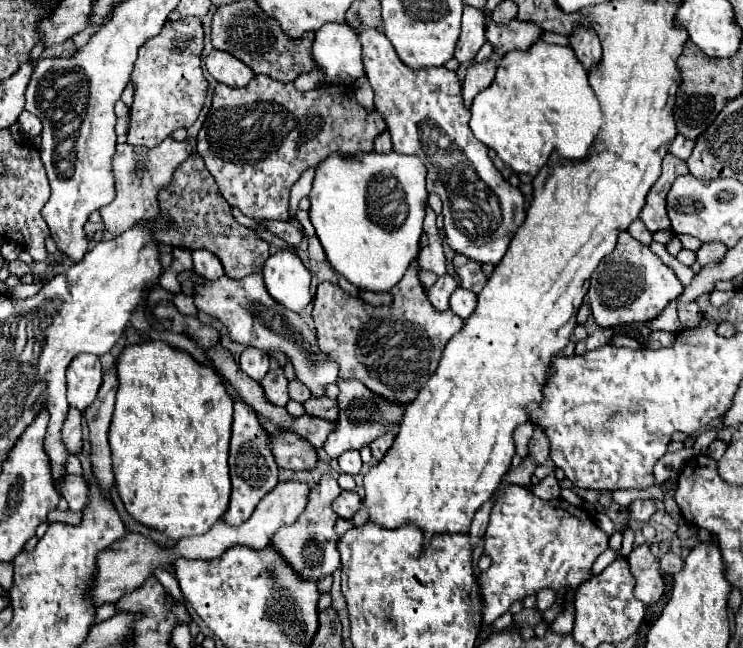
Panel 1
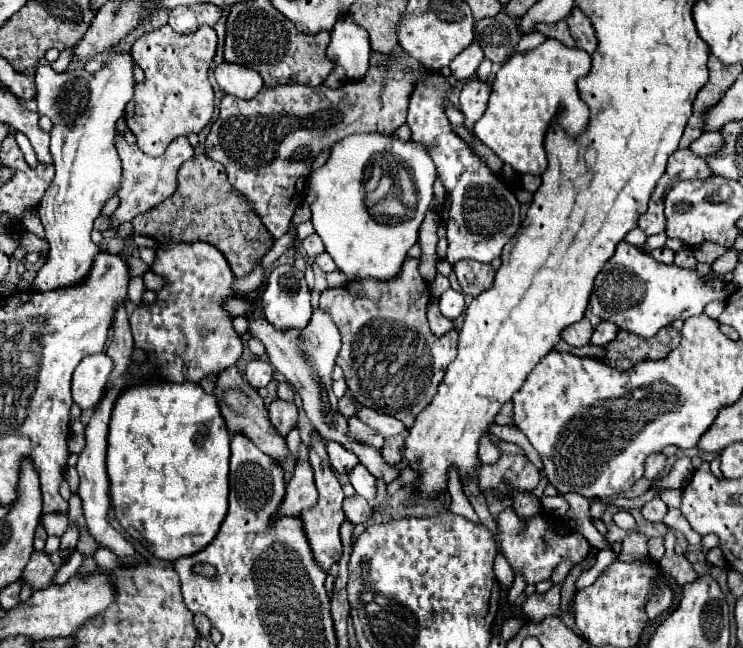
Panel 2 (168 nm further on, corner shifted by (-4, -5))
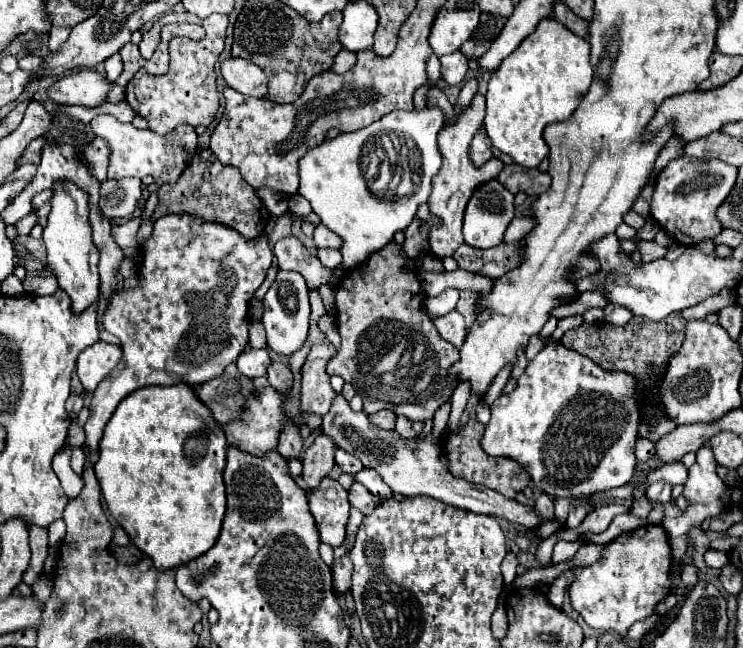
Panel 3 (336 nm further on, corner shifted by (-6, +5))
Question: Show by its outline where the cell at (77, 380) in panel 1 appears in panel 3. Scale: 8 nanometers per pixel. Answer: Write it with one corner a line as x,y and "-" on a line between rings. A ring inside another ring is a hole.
105,341
83,349
77,359
77,375
85,391
95,391
95,387
115,369
121,359
121,347

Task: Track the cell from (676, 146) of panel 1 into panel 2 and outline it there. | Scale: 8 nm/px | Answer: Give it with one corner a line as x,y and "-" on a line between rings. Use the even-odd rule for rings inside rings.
705,131
697,141
693,141
693,143
689,145
689,149
691,149
695,155
699,155
699,157
707,157
709,153
717,151
717,149
721,147
721,143
723,143
721,133
717,133
717,131

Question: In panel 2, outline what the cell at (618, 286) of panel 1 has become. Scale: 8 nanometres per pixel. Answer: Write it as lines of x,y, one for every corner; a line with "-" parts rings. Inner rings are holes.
621,241
615,255
597,275
589,305
601,321
611,321
619,329
637,333
641,337
651,337
675,319
685,321
689,317
701,315
705,305
713,299
727,299
723,293
723,277
701,277
693,271
677,267
675,263
659,263
643,249

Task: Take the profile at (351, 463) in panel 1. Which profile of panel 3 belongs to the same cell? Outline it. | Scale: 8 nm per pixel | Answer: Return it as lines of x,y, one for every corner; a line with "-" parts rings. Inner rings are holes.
363,469
361,473
357,473
357,477
355,477
359,483
363,483
375,497
379,497
379,499
389,499
389,497
393,497
393,491
389,489
389,485
385,485
383,483
383,479
375,473
375,471
371,471
371,469

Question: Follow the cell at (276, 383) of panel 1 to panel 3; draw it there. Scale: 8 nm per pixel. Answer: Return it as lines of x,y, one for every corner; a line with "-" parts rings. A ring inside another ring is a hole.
287,423
281,437
277,453
285,459
301,459
303,455
303,439
299,435
299,429
293,423

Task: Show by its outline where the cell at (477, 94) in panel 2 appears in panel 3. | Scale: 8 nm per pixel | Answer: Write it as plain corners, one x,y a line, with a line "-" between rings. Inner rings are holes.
475,95
471,105
459,115
459,119
453,125
445,125
437,139
437,147
439,147
443,163
441,163
439,173
433,177
433,189
431,189
431,195
427,201
431,215
441,219
439,227
429,223
429,253
437,259
453,255
455,249
465,243
463,235
461,235
461,223
463,223
463,213
465,213
467,201
471,199
471,195
477,187
495,179
499,175
499,171
503,169
503,163
499,159
491,159
491,161
487,161
487,165
483,165
479,169
475,169
471,165
471,161
467,159
467,147
471,143
471,137
483,125
483,117
485,117
485,99
481,95

